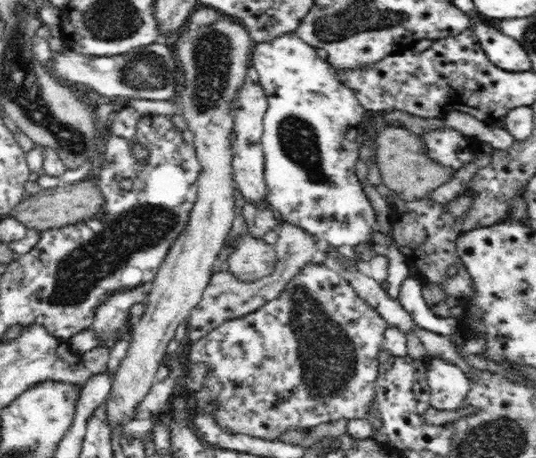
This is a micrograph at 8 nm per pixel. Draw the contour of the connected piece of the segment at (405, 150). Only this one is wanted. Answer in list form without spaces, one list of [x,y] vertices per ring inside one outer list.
[[[389,125],[381,127],[375,140],[375,149],[382,184],[403,200],[419,200],[423,196],[429,196],[434,189],[447,184],[453,177],[453,169],[445,168],[445,165],[430,159],[425,145],[419,145],[419,139],[415,135],[409,135],[405,129]]]

